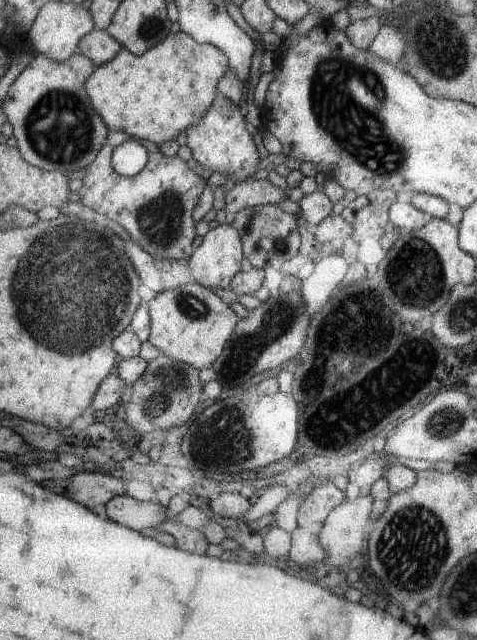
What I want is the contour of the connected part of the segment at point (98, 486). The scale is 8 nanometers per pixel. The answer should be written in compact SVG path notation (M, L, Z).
M98 471L81 472L71 475L63 494L90 509L94 505L105 505L115 495L126 494L122 483L122 479Z

